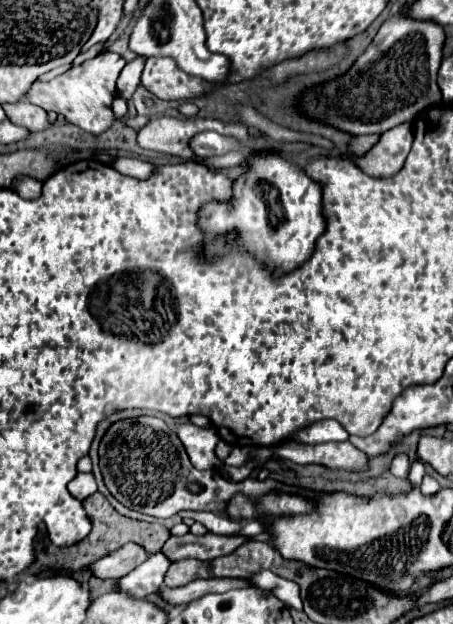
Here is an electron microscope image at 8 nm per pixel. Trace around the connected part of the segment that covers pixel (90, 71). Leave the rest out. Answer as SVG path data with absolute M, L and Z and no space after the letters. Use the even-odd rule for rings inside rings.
M100 52L96 58L86 60L80 66L72 66L64 74L52 78L50 82L34 82L26 98L44 110L54 110L58 114L64 114L70 124L86 132L102 134L114 122L112 100L116 98L116 78L124 66L126 60L120 54Z

